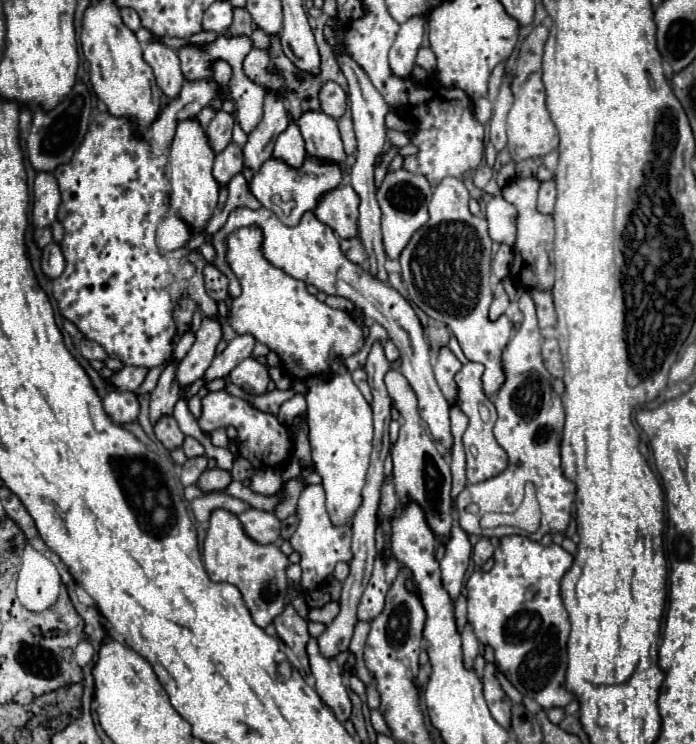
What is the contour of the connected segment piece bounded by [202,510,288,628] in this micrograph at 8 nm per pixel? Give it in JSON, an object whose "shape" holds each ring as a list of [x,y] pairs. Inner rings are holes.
{"shape":[[[226,510],[212,512],[202,558],[204,558],[204,568],[210,580],[234,584],[240,590],[254,622],[260,628],[266,628],[268,624],[272,624],[272,620],[284,610],[286,592],[288,592],[288,578],[286,578],[288,558],[280,552],[276,544],[260,546],[252,538],[248,538],[234,514]]]}

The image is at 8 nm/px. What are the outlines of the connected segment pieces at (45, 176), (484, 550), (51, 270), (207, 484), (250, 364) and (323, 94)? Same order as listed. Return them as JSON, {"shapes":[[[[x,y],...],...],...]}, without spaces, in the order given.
{"shapes":[[[[38,172],[34,180],[34,208],[32,222],[36,228],[52,226],[60,206],[60,188],[54,174]]],[[[480,538],[480,542],[474,546],[474,554],[472,554],[472,560],[476,562],[476,566],[482,566],[488,558],[492,558],[494,554],[494,548],[490,544],[488,538]]],[[[50,242],[44,252],[42,252],[42,270],[48,278],[58,278],[64,270],[66,262],[64,262],[64,256],[62,256],[62,250],[56,242]]],[[[220,468],[204,470],[204,474],[198,480],[198,486],[204,492],[218,492],[218,490],[224,490],[228,484],[230,484],[230,472]]],[[[246,358],[244,362],[240,362],[232,372],[230,372],[230,382],[234,382],[236,386],[240,386],[244,392],[258,396],[258,394],[266,394],[266,386],[268,386],[268,370],[256,362],[256,358]]],[[[328,82],[320,90],[320,102],[322,102],[322,112],[326,112],[332,118],[340,118],[346,112],[346,92],[342,90],[340,84]]]]}

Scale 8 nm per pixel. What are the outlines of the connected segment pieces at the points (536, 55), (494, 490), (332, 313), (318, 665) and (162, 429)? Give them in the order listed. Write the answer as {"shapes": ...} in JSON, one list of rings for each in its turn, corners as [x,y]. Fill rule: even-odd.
{"shapes":[[[[536,26],[530,36],[524,40],[518,56],[518,66],[512,78],[512,92],[514,92],[514,104],[506,116],[507,144],[510,150],[510,158],[518,164],[526,158],[542,158],[544,154],[558,148],[558,130],[546,110],[546,90],[542,84],[542,58],[544,44],[548,40],[548,28]]],[[[528,292],[520,296],[518,304],[524,314],[524,320],[504,350],[502,362],[504,362],[506,382],[494,396],[494,406],[498,410],[494,436],[498,444],[506,450],[510,462],[508,468],[498,476],[466,486],[456,498],[456,508],[458,508],[460,526],[468,534],[482,536],[484,534],[484,530],[480,528],[482,514],[516,512],[516,508],[524,498],[526,482],[532,482],[536,486],[536,498],[540,504],[542,520],[538,532],[528,536],[532,540],[540,540],[544,534],[566,532],[570,522],[570,508],[576,498],[576,484],[564,478],[564,472],[560,470],[560,434],[564,428],[564,406],[560,396],[554,392],[550,384],[550,374],[540,358],[542,334],[536,324],[536,304]],[[468,504],[478,504],[480,512],[470,514],[466,510]]],[[[240,228],[226,236],[226,262],[242,286],[242,294],[230,306],[230,326],[238,334],[252,334],[258,342],[278,352],[284,370],[296,380],[326,372],[334,358],[356,354],[364,346],[364,332],[352,314],[334,310],[308,294],[302,280],[284,274],[262,256],[260,244],[262,232],[258,228]]],[[[316,638],[310,640],[308,644],[308,656],[310,656],[310,668],[312,676],[316,678],[316,692],[322,698],[322,702],[334,712],[334,716],[340,722],[350,720],[352,716],[352,702],[348,698],[348,692],[342,684],[340,676],[340,666],[336,664],[334,658],[324,658],[318,650]]],[[[164,416],[156,422],[154,426],[154,432],[156,432],[156,438],[164,444],[164,448],[168,450],[176,450],[176,448],[182,448],[184,444],[184,434],[178,426],[178,422],[172,418],[172,416]]]]}

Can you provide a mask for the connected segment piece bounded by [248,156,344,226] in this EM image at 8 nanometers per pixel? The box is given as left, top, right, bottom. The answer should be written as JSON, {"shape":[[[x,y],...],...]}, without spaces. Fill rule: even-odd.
{"shape":[[[270,158],[268,162],[264,162],[264,166],[260,166],[260,170],[252,176],[250,180],[250,192],[258,198],[258,202],[272,210],[286,226],[296,226],[302,218],[304,212],[314,210],[318,198],[328,192],[334,190],[344,178],[344,166],[342,164],[334,164],[334,162],[322,162],[316,158],[306,158],[304,164],[300,168],[294,168],[290,164],[286,164],[284,160],[278,158]],[[272,196],[280,196],[282,202],[290,204],[290,212],[284,212],[280,206],[272,206]]]}

